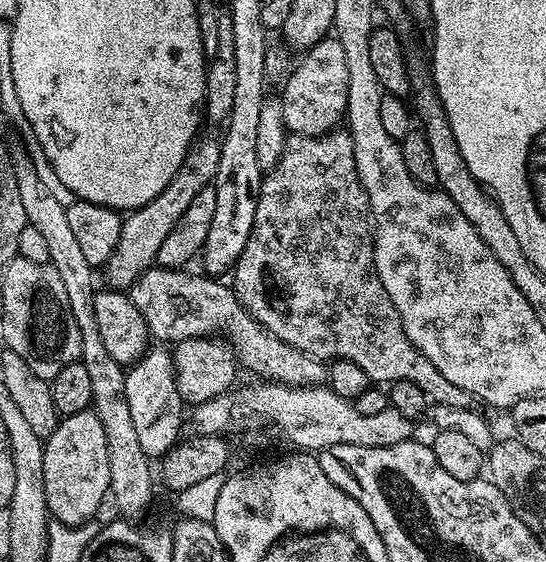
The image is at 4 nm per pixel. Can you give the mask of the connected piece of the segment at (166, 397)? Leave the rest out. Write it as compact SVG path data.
M150 349L139 362L126 372L126 401L130 406L130 417L137 430L142 451L150 459L160 459L168 454L179 442L184 402L178 393L176 371L173 368L172 354L169 350Z

